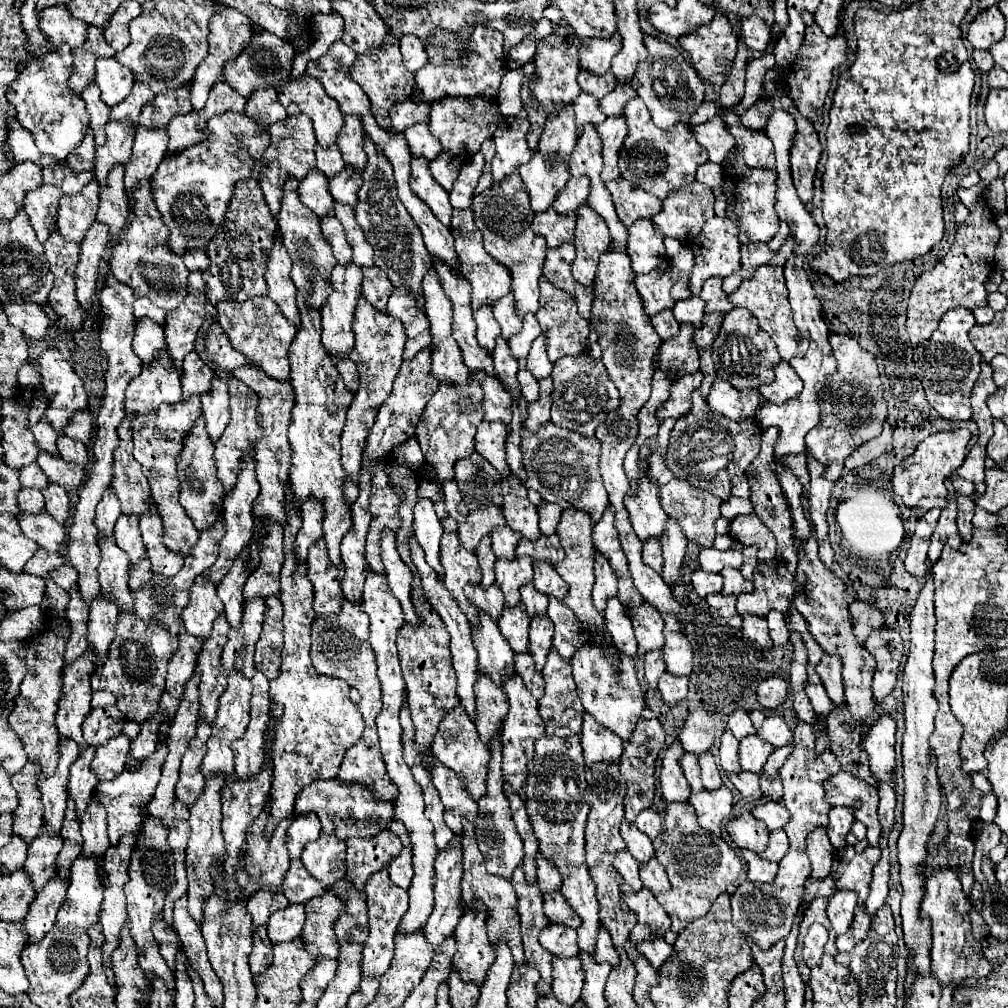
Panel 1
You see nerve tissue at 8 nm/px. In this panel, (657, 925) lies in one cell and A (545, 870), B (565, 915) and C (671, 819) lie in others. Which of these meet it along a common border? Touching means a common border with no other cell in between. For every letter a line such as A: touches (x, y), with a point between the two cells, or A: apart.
A: apart
B: apart
C: touches (664, 909)

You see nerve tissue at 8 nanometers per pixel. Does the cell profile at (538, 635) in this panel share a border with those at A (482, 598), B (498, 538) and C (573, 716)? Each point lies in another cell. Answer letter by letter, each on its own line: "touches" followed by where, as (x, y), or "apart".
A: apart
B: apart
C: touches (546, 658)

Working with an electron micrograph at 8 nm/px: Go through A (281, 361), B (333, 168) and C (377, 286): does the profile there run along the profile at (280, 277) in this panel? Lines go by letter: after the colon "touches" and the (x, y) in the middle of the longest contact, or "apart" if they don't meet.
A: touches (282, 311)
B: apart
C: apart

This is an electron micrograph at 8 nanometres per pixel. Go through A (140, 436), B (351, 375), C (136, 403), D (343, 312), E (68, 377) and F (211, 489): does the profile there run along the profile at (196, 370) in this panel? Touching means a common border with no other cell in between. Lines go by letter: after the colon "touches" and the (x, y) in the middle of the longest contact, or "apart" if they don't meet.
A: touches (191, 396)
B: apart
C: touches (180, 385)
D: apart
E: apart
F: apart

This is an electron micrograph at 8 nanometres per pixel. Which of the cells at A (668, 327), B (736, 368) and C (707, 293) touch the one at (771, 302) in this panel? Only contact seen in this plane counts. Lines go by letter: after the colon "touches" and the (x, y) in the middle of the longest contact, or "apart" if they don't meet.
A: apart
B: touches (762, 329)
C: touches (730, 301)

